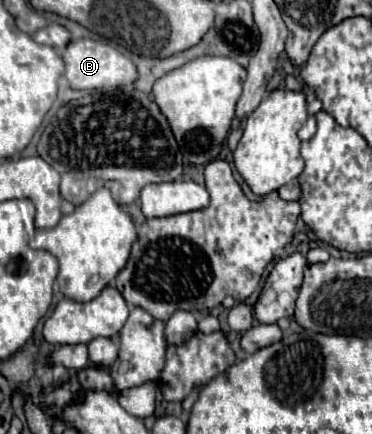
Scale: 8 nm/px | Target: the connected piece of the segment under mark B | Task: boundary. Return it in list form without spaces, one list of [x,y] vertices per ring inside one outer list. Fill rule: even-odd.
[[[79,38],[71,40],[65,48],[65,78],[73,90],[97,90],[97,88],[119,88],[131,84],[137,78],[137,70],[129,58],[117,52],[113,46],[91,40]]]

